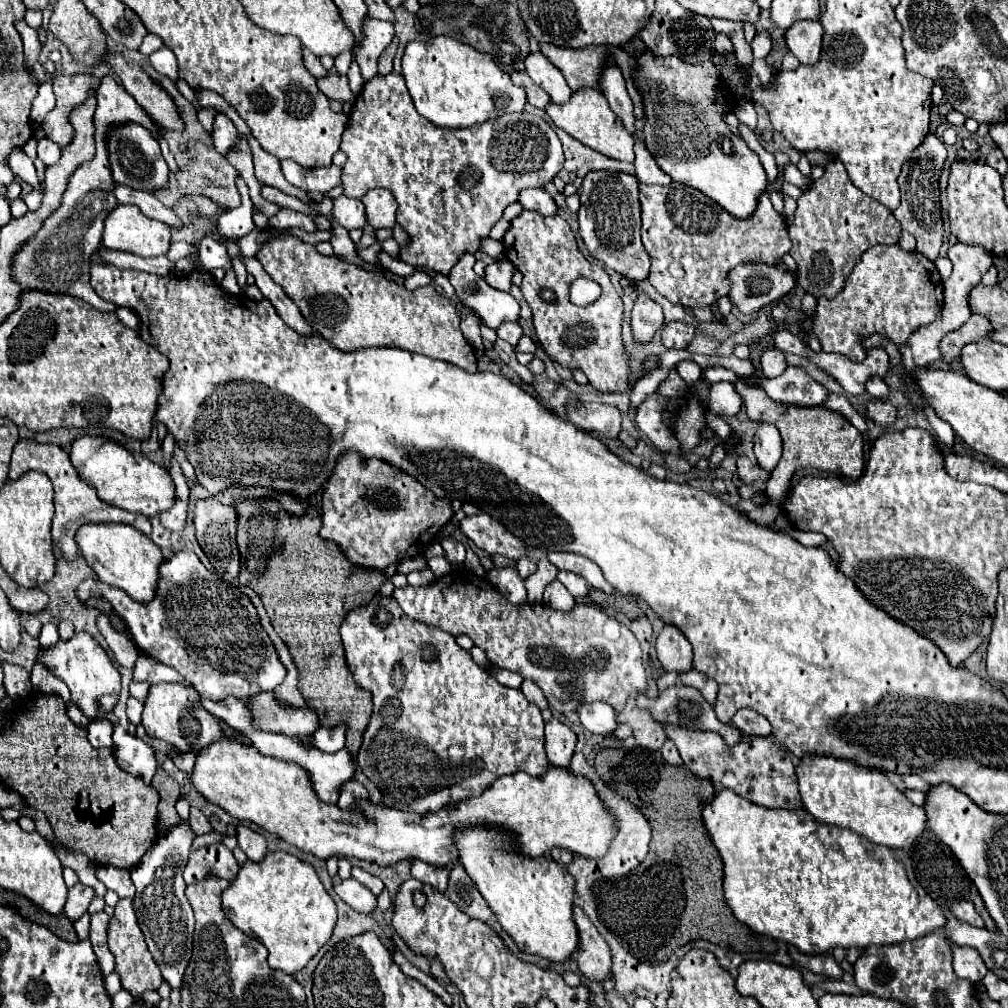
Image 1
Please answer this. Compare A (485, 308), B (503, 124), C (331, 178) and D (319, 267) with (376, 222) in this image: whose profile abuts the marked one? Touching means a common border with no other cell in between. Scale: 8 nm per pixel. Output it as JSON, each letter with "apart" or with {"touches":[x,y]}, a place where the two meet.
{"A":"apart","B":{"touches":[390,192]},"C":"apart","D":"apart"}

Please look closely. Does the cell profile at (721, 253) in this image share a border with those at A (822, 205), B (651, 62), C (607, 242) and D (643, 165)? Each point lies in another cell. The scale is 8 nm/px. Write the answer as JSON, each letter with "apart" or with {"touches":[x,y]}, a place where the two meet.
{"A":{"touches":[789,238]},"B":{"touches":[717,202]},"C":{"touches":[640,233]},"D":{"touches":[656,184]}}

